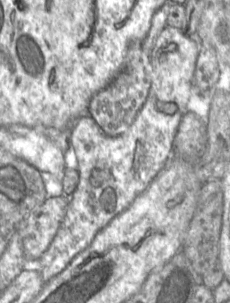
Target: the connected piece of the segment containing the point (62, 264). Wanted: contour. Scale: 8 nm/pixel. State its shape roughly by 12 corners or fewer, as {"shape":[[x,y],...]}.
{"shape":[[166,26],[151,87],[111,137],[70,128],[79,172],[46,252],[47,283],[173,156],[200,44]]}

